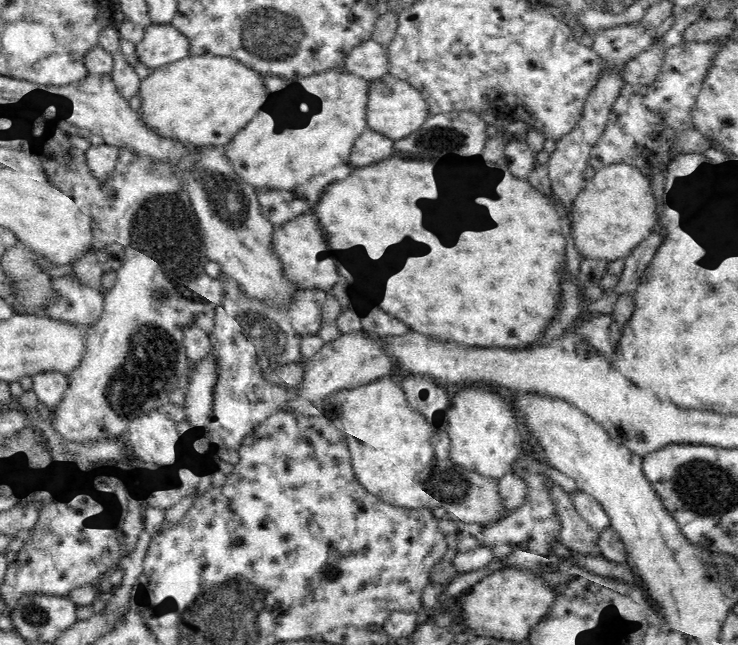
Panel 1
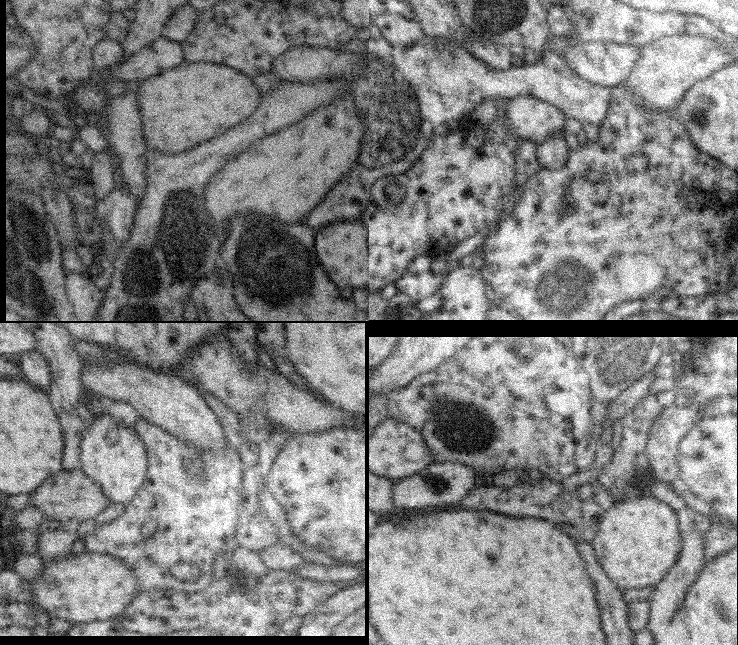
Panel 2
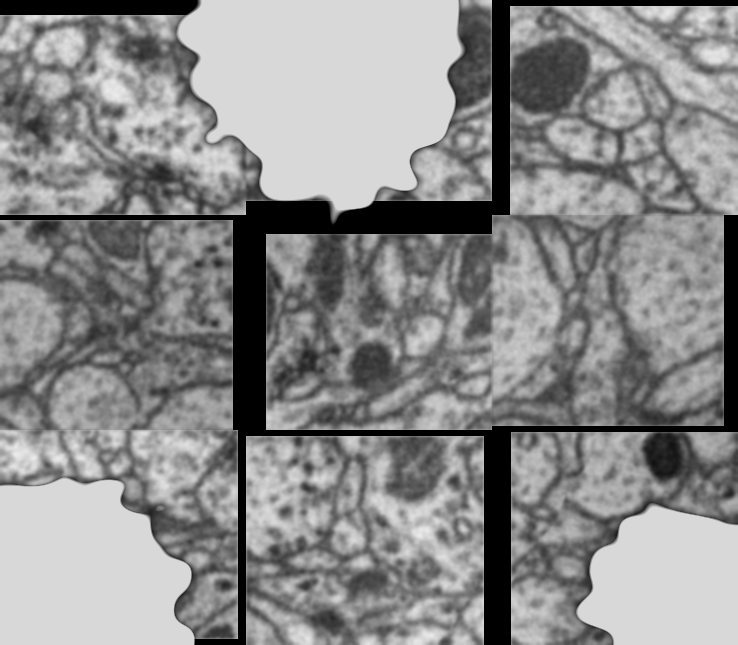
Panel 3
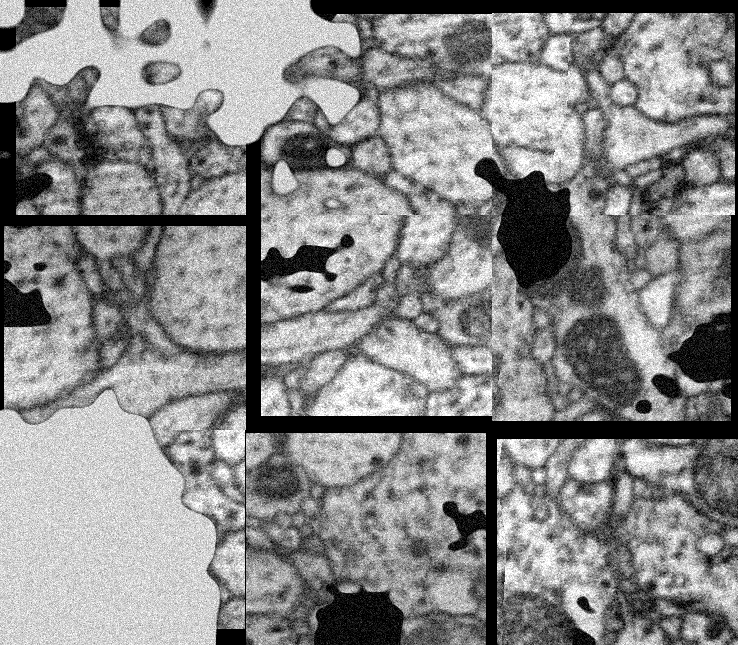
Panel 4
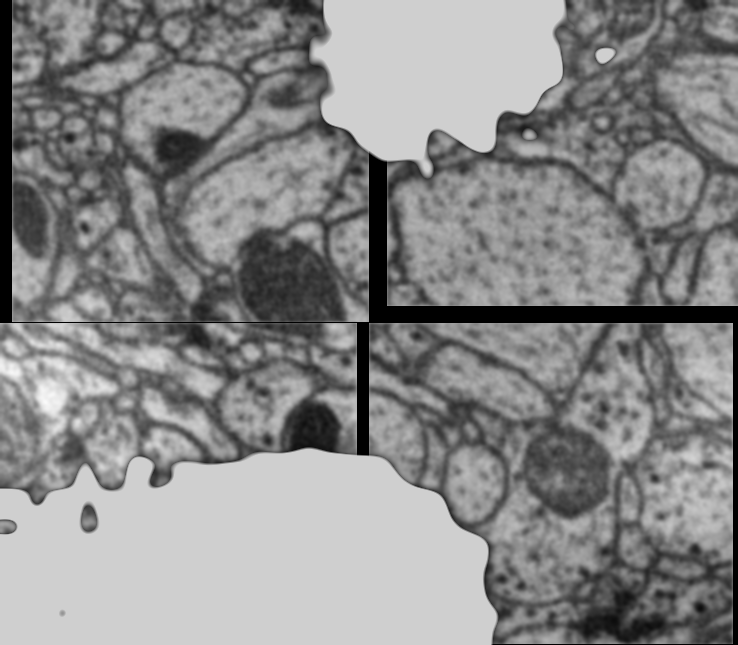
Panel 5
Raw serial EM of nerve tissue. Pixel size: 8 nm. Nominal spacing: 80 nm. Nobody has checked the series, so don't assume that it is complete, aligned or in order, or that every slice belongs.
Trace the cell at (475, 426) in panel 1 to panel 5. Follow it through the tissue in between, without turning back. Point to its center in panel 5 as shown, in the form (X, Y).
(475, 480)

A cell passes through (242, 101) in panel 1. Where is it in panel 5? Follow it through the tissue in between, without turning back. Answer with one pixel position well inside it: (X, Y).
(166, 121)

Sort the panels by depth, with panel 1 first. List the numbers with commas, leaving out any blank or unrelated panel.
1, 4, 2, 3, 5

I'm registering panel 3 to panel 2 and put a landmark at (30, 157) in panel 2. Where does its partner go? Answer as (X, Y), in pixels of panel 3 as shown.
(204, 597)

